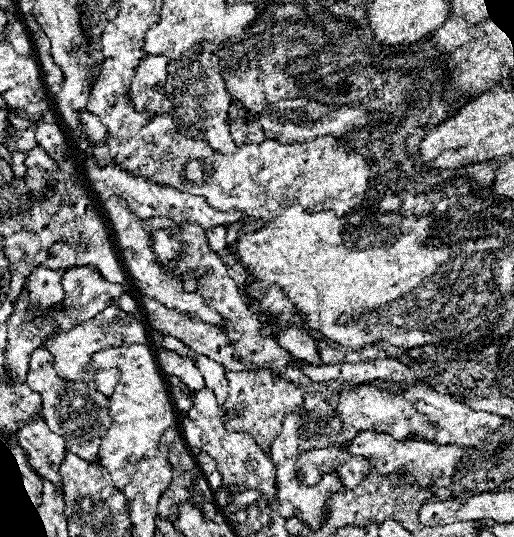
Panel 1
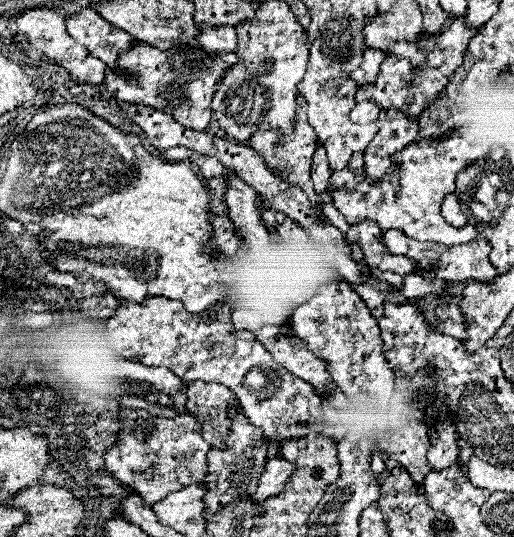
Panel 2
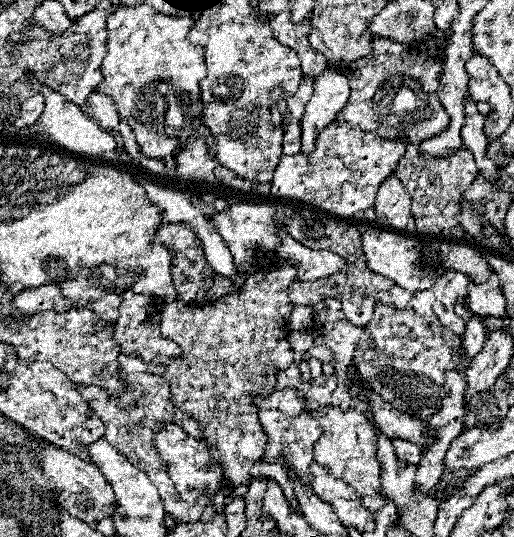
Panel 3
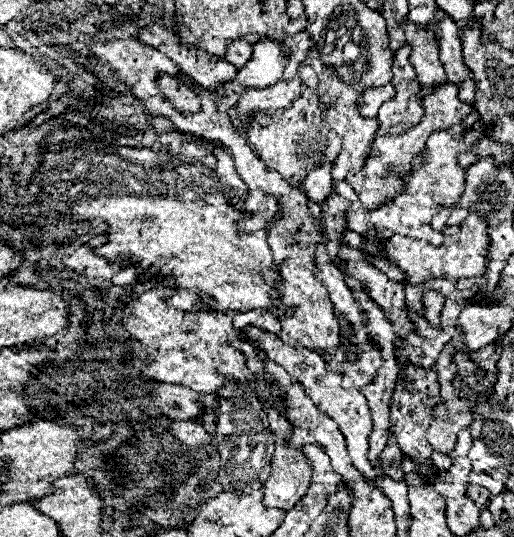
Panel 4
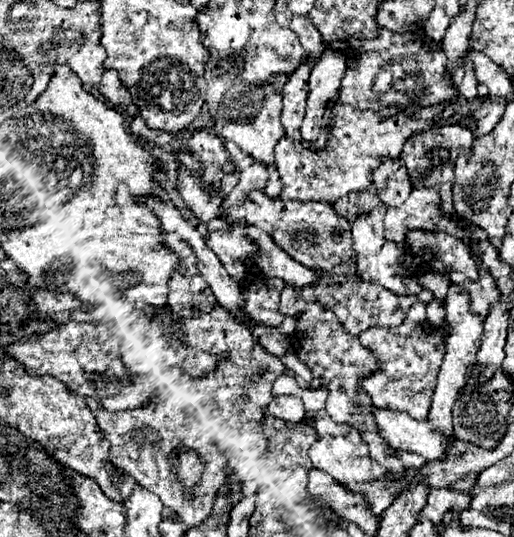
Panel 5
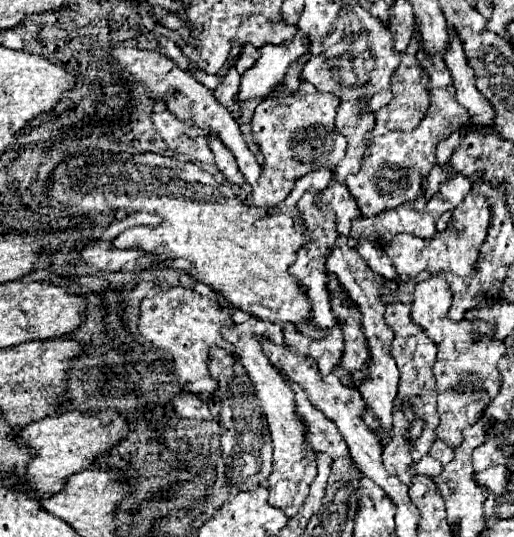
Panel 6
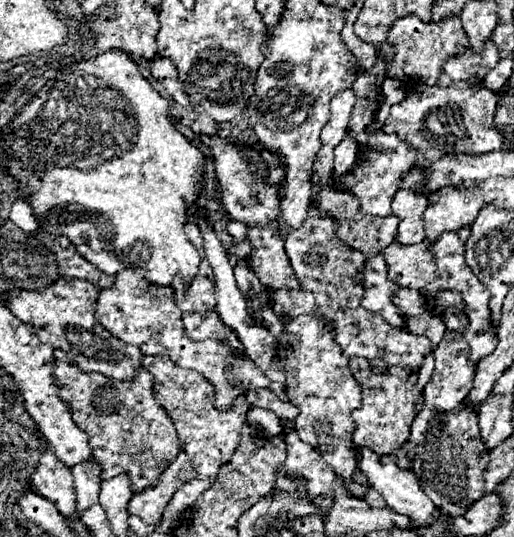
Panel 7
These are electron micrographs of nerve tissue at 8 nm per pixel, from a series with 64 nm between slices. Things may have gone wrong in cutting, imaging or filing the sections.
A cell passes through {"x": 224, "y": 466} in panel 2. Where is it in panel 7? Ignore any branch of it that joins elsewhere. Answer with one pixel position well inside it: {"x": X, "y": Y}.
{"x": 149, "y": 506}

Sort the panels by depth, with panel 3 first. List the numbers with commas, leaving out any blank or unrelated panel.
3, 5, 7, 2, 1, 4, 6

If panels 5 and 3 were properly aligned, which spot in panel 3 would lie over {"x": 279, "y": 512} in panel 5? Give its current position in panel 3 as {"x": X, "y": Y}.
{"x": 274, "y": 503}

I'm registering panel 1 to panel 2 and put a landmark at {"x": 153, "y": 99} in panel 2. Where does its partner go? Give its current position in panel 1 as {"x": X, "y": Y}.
{"x": 407, "y": 393}

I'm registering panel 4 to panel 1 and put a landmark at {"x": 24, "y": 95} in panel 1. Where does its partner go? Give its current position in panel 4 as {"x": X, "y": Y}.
{"x": 428, "y": 512}

